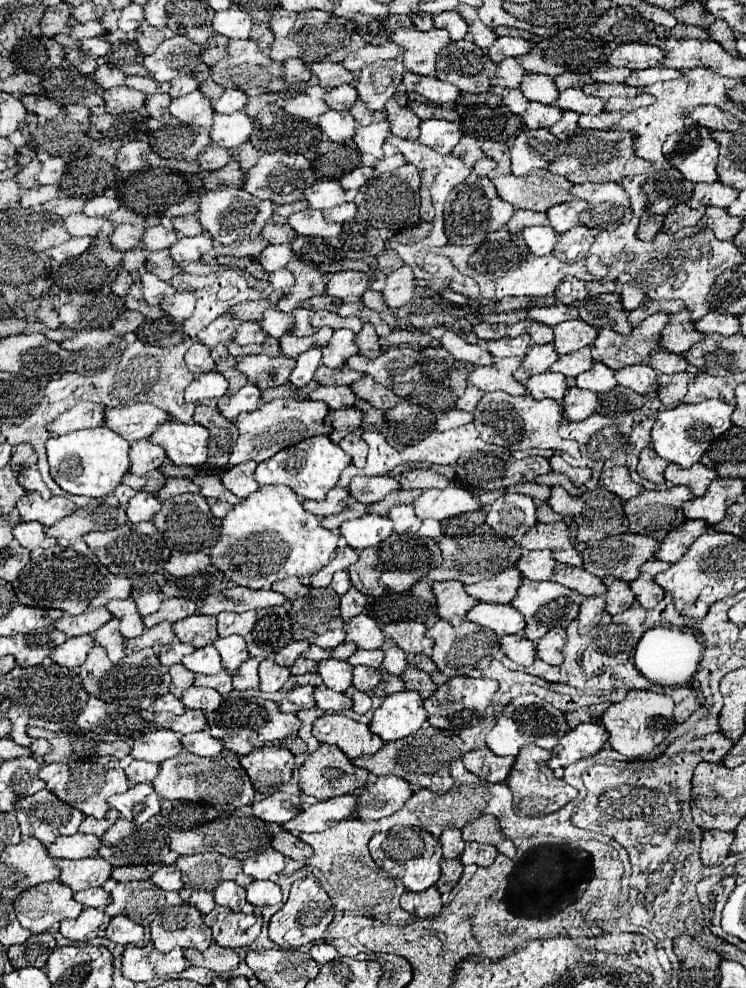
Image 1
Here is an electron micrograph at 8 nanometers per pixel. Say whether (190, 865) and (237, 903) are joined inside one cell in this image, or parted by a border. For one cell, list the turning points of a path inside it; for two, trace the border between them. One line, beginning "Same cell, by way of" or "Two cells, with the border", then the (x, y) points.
Two cells, with the border (213, 891), (222, 882), (225, 881), (234, 881), (236, 882), (236, 884), (239, 884), (242, 888), (246, 889)

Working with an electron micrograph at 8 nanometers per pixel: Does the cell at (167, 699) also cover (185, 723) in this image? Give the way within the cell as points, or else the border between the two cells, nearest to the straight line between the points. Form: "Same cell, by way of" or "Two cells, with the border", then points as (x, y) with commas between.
Two cells, with the border (155, 713), (171, 712), (172, 714), (180, 715), (181, 713), (184, 713), (187, 709)

